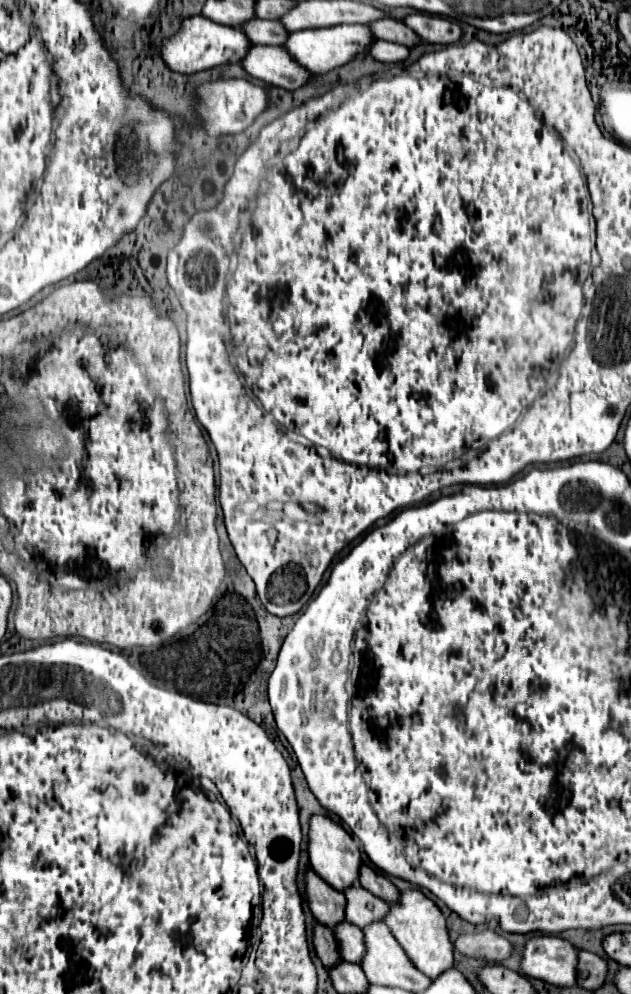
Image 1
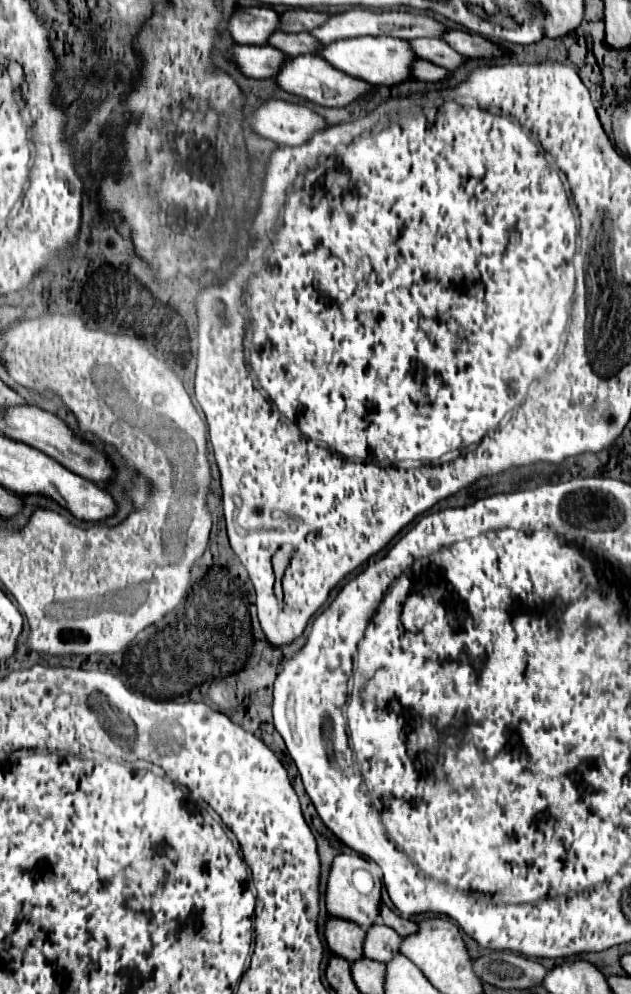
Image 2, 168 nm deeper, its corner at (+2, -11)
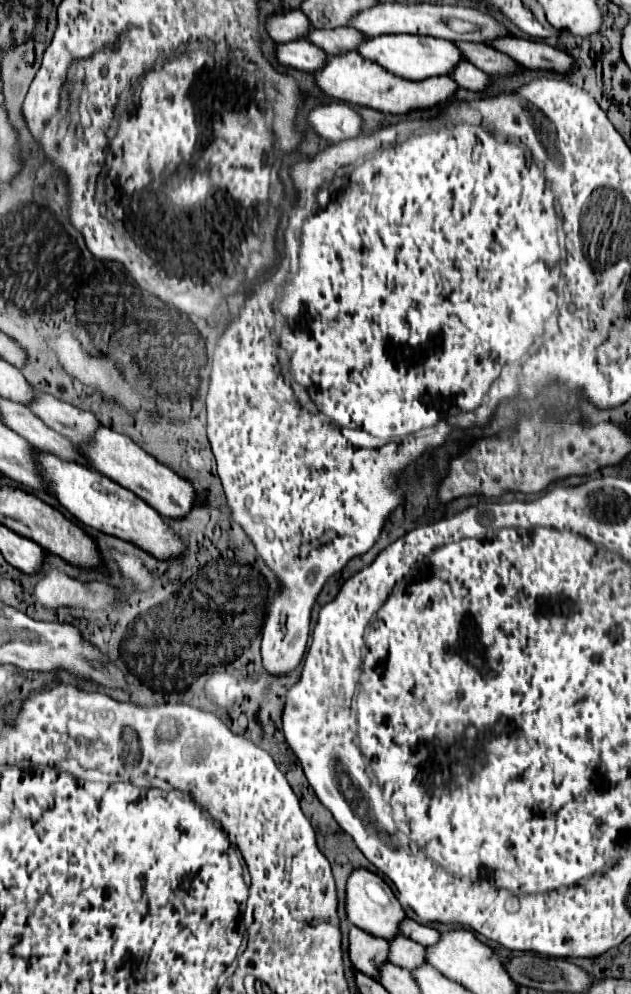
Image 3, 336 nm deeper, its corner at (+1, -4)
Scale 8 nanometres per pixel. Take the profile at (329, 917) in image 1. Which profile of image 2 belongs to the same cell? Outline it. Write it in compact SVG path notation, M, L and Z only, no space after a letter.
M330 917L326 923L326 941L330 951L350 963L362 959L364 937L366 937L366 929L354 923L346 923L344 919Z

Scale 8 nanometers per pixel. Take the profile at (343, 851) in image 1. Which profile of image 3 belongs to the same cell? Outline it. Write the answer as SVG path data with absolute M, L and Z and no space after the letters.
M355 868L351 872L351 876L347 878L345 912L347 912L347 920L353 926L357 926L377 938L385 938L385 940L391 940L397 934L399 922L405 918L405 912L403 912L399 900L393 896L393 890L389 888L389 884L375 872L369 872L367 868Z

